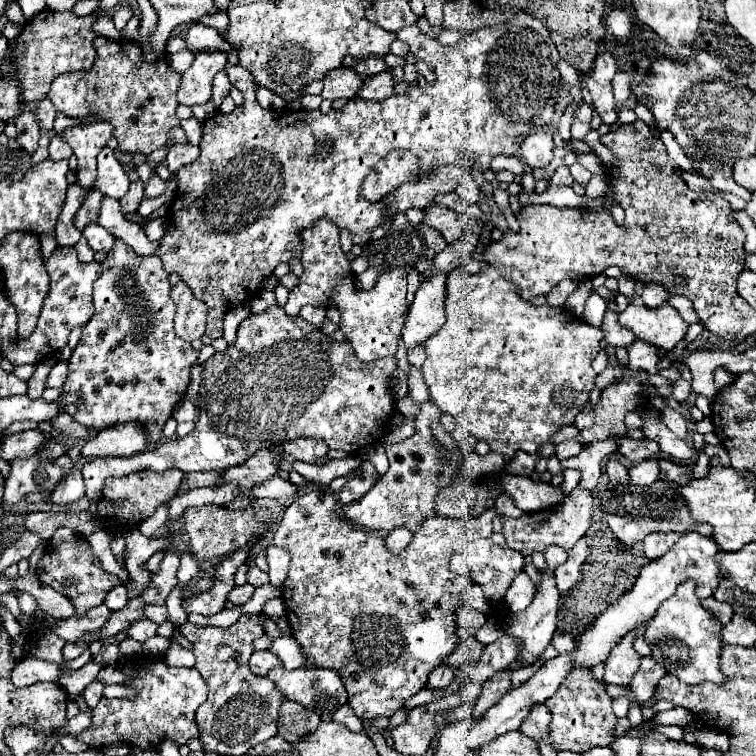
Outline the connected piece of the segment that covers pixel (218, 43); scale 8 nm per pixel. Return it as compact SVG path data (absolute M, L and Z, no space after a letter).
M200 22L192 24L192 28L188 30L185 43L188 50L196 53L200 50L219 48L228 52L228 61L231 64L239 63L238 54L232 50L232 45L228 44L216 30L212 30L212 28L208 28L208 26L200 24Z

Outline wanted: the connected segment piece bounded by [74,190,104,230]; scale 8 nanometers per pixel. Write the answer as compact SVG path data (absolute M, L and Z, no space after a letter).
M90 190L86 192L76 216L74 216L74 226L78 226L82 230L82 226L86 226L86 222L94 222L96 214L98 214L98 202L102 200L102 192L100 190Z

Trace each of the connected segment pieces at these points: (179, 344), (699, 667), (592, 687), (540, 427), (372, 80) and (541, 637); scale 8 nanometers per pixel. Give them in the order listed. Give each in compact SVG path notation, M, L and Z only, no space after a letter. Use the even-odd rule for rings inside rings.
M116 240L114 248L108 252L106 260L102 262L102 276L106 276L106 278L94 282L94 306L96 306L96 312L94 312L94 316L90 318L90 322L88 322L86 326L82 326L80 342L78 342L78 346L72 350L72 358L68 360L68 364L70 364L70 366L68 366L68 370L70 370L70 372L68 372L68 378L66 378L64 386L60 388L60 394L62 394L62 396L66 396L66 394L70 394L70 392L80 392L80 396L78 396L78 402L76 402L76 404L62 406L62 410L64 410L66 414L70 414L76 422L80 422L84 428L94 430L94 432L102 432L102 430L106 430L106 428L112 428L114 424L136 422L136 424L142 426L142 430L144 430L144 434L146 434L146 440L148 440L150 444L158 444L158 442L162 440L162 428L164 428L166 420L172 416L172 410L180 404L180 400L182 400L184 394L186 394L186 388L188 388L188 382L190 382L190 370L192 370L192 366L194 366L194 362L196 362L196 358L198 358L198 352L192 348L190 342L180 340L180 338L174 334L174 324L172 324L172 320L174 320L174 302L172 302L172 298L170 298L168 272L162 268L162 262L160 262L160 258L158 258L156 254L152 254L152 256L138 256L130 246L126 246L126 242ZM128 294L130 294L132 298L142 296L142 298L146 300L146 316L134 316L134 312L128 310L128 308L134 306L134 304L128 304L128 302L124 300L124 298L128 298Z
M686 580L678 584L676 594L662 602L656 614L644 624L642 636L652 648L652 658L662 664L666 672L678 676L682 682L698 684L710 680L722 684L724 678L718 668L718 656L722 650L720 630L720 622L700 606L694 582Z
M576 668L572 670L562 686L556 690L552 698L544 702L552 712L550 722L550 738L556 750L590 750L594 746L608 746L612 744L612 730L616 726L616 716L612 712L612 698L606 690L592 678L590 670Z
M486 268L486 270L478 272L478 274L466 274L466 272L460 272L460 270L452 270L448 274L448 282L446 282L446 324L434 336L430 336L424 342L428 358L426 358L424 366L422 366L422 376L424 376L424 382L428 386L432 402L442 410L442 414L454 416L456 432L450 435L457 442L457 445L462 443L462 441L468 441L470 437L473 437L472 434L474 434L474 438L486 442L492 452L504 456L504 460L512 460L514 454L520 452L520 450L528 452L528 454L536 454L538 448L544 442L548 442L562 426L574 424L576 414L590 402L590 392L596 386L596 376L598 374L594 372L594 368L592 368L590 362L596 356L596 352L600 350L600 342L602 342L600 328L594 328L594 326L586 324L584 320L578 322L564 308L552 308L548 304L532 306L530 302L518 298L518 294L514 290L514 284L510 280L506 280L504 276L500 276L494 268Z
M382 72L382 74L376 74L376 76L364 78L356 98L362 98L362 100L384 100L384 98L392 96L392 88L394 88L394 82L392 82L390 74Z
M548 546L544 550L544 558L546 558L546 570L540 572L540 586L538 586L538 592L534 596L534 602L526 610L522 610L518 614L510 614L508 620L504 622L504 630L508 634L514 634L514 636L522 638L522 654L520 654L520 658L526 664L534 664L540 658L540 654L550 644L552 634L556 630L556 612L558 612L558 604L560 604L560 594L558 594L558 588L556 588L554 570L566 562L568 554L560 546Z

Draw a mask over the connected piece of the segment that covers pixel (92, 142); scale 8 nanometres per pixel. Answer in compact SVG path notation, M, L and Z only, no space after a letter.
M92 122L74 128L66 128L66 140L78 158L78 184L84 190L94 188L96 182L96 156L104 148L106 140L112 136L112 126L108 122Z

